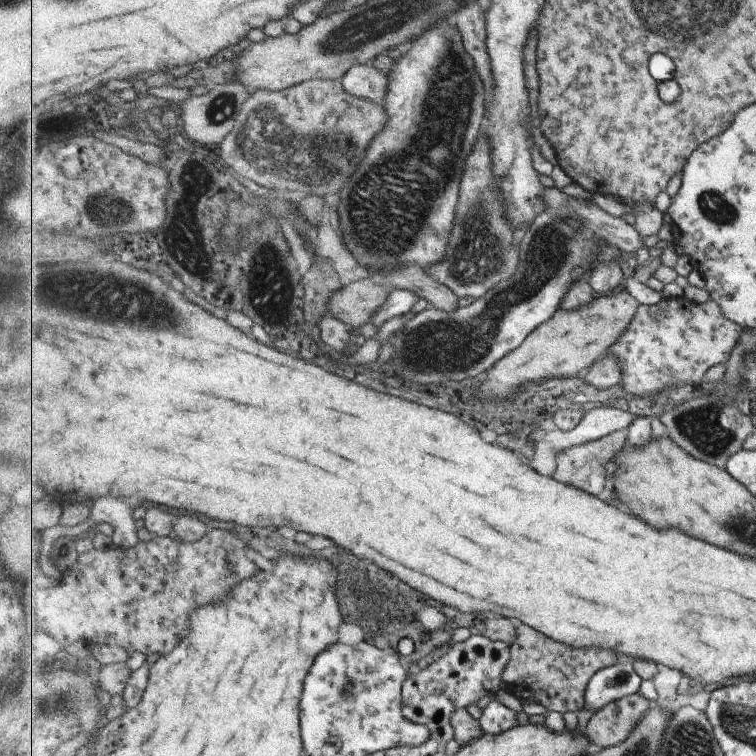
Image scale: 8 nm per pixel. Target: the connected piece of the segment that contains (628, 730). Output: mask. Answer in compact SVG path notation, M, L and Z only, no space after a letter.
M640 693L614 700L594 712L586 734L598 750L617 746L631 736L652 704Z

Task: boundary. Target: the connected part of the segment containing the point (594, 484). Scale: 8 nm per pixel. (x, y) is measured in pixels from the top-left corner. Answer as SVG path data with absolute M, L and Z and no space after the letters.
M623 429L600 439L562 450L558 454L558 465L554 472L555 478L561 482L567 482L567 484L573 484L573 486L586 490L592 495L599 496L605 488L605 476L609 475L609 464L628 442L629 433L630 429Z

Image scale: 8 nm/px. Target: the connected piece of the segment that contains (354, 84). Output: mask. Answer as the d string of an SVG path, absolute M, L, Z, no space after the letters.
M372 63L352 66L340 82L343 84L343 90L356 97L385 104L387 102L390 76L375 68Z

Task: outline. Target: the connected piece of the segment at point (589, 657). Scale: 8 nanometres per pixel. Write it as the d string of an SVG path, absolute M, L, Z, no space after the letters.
M517 622L517 640L511 646L511 660L504 672L504 688L520 700L535 699L550 711L569 712L586 704L586 690L597 672L615 666L618 654L597 647L572 647L549 638L532 626Z

